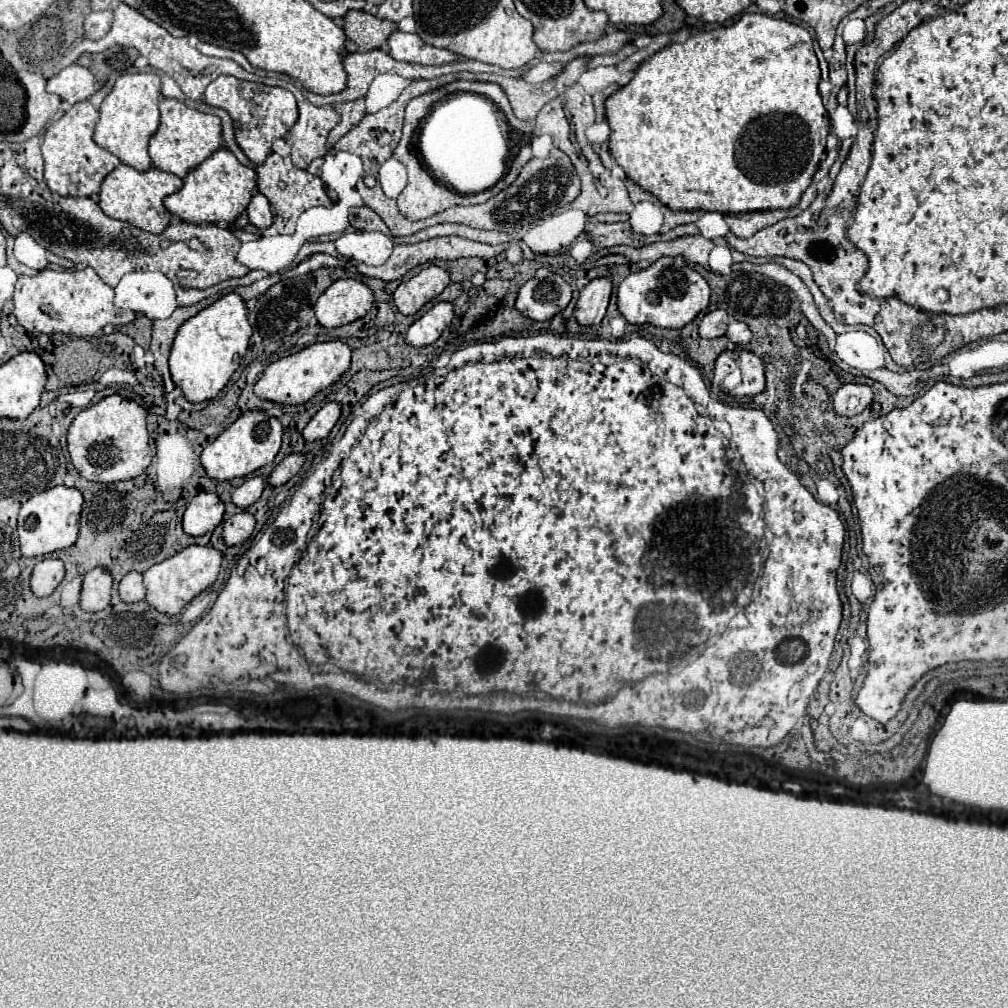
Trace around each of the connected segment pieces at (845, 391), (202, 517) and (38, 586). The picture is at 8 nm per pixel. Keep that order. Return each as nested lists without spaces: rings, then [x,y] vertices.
[[[843,385],[833,395],[833,409],[837,415],[853,417],[859,415],[873,401],[873,391],[869,385]]]
[[[199,493],[183,515],[183,531],[189,535],[205,535],[223,521],[225,505],[217,493]]]
[[[61,559],[39,561],[31,575],[31,589],[37,597],[49,597],[65,577],[65,565]]]

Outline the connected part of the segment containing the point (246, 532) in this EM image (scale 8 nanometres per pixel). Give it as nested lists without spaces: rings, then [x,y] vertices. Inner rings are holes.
[[[241,511],[223,523],[225,545],[239,545],[251,537],[255,529],[255,517],[249,511]]]

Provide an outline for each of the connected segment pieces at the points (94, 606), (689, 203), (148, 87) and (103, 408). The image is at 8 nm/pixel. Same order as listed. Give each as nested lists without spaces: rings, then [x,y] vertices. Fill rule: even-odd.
[[[105,567],[89,571],[83,579],[81,601],[79,601],[81,609],[103,611],[111,601],[111,589],[113,589],[113,577]]]
[[[745,13],[741,15],[739,21],[727,27],[695,33],[685,43],[671,43],[641,63],[633,79],[605,101],[607,123],[611,127],[609,151],[631,181],[641,185],[645,191],[653,193],[661,203],[665,203],[673,211],[703,209],[703,211],[717,211],[717,213],[749,213],[749,211],[761,211],[761,209],[795,207],[803,191],[809,187],[811,177],[817,171],[817,165],[821,161],[821,155],[825,153],[825,137],[829,135],[829,125],[831,125],[829,113],[825,111],[821,103],[821,95],[817,91],[819,79],[821,79],[819,63],[813,51],[813,39],[807,29],[771,15]]]
[[[149,71],[149,73],[121,75],[115,81],[111,93],[101,103],[101,119],[93,135],[95,143],[117,155],[125,165],[131,165],[139,171],[151,169],[147,143],[159,127],[159,109],[157,109],[159,99],[161,99],[161,79],[157,73]]]
[[[109,395],[99,403],[83,409],[71,423],[67,433],[67,447],[75,469],[89,481],[115,483],[133,479],[145,473],[153,453],[145,427],[147,411],[121,395]]]

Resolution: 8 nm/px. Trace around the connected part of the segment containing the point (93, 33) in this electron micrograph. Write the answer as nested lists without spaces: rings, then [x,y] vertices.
[[[111,9],[91,13],[85,19],[85,35],[89,39],[101,39],[111,29],[111,23],[113,23],[113,11]]]

